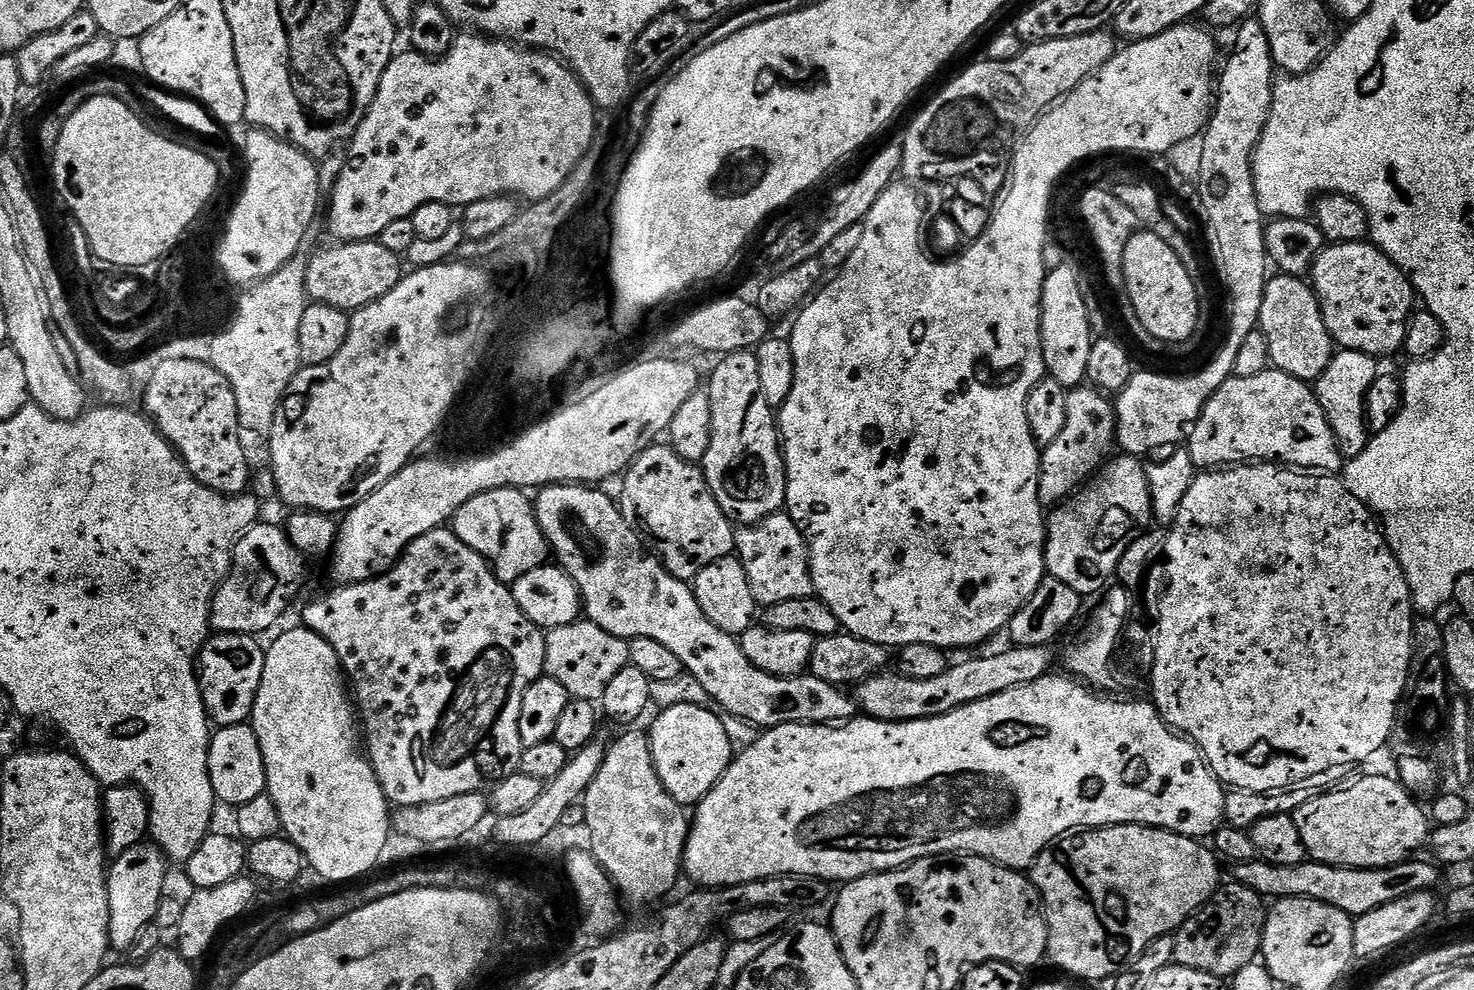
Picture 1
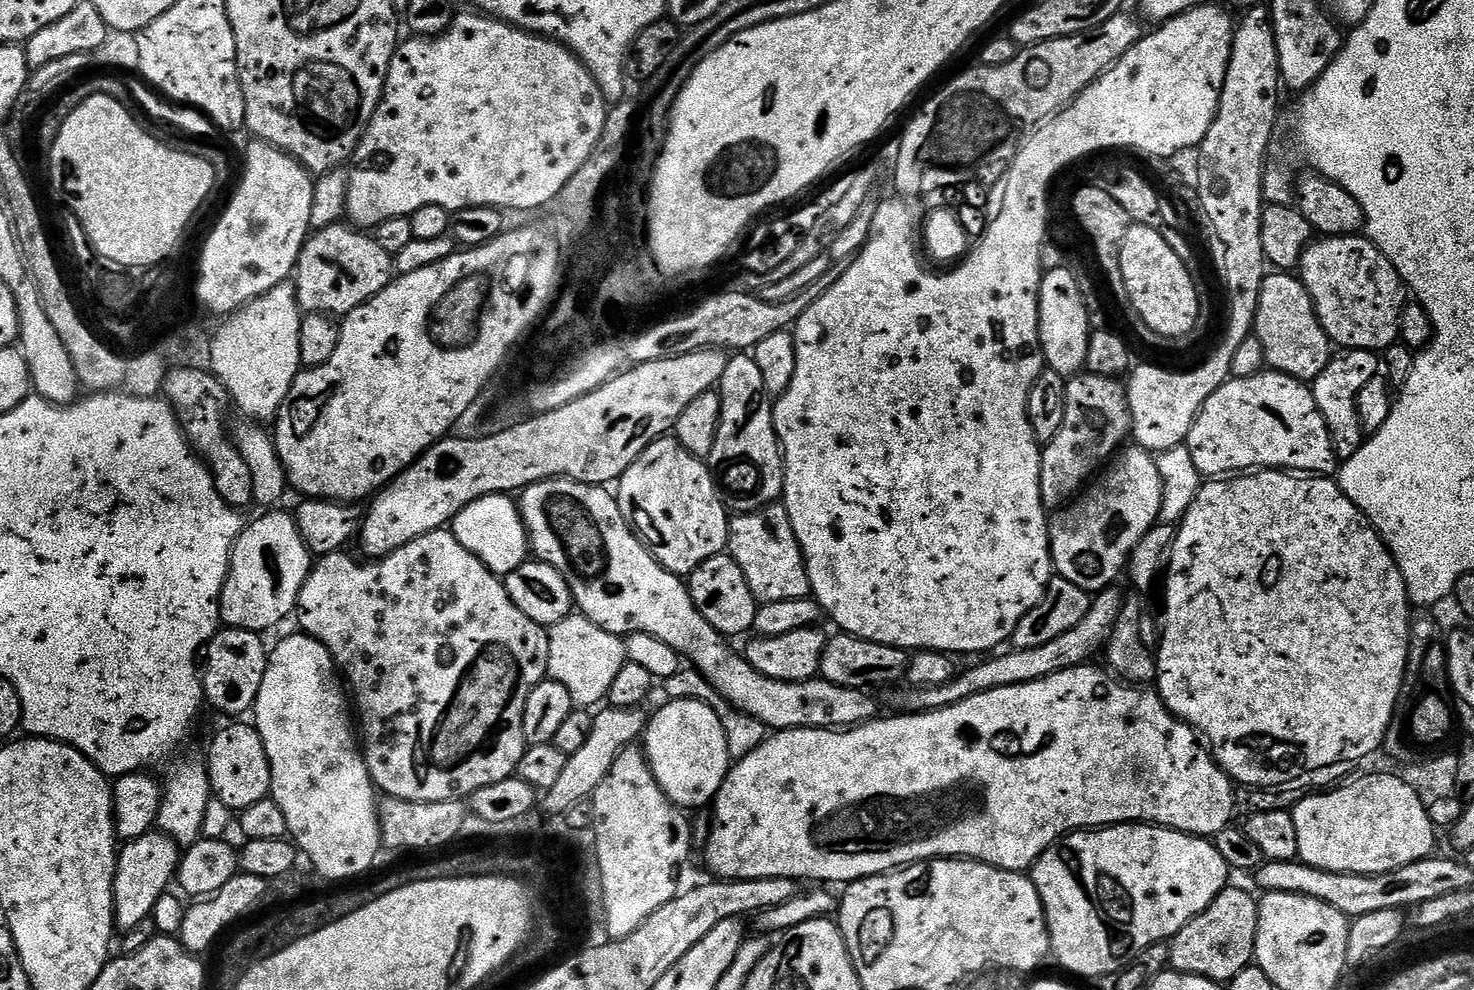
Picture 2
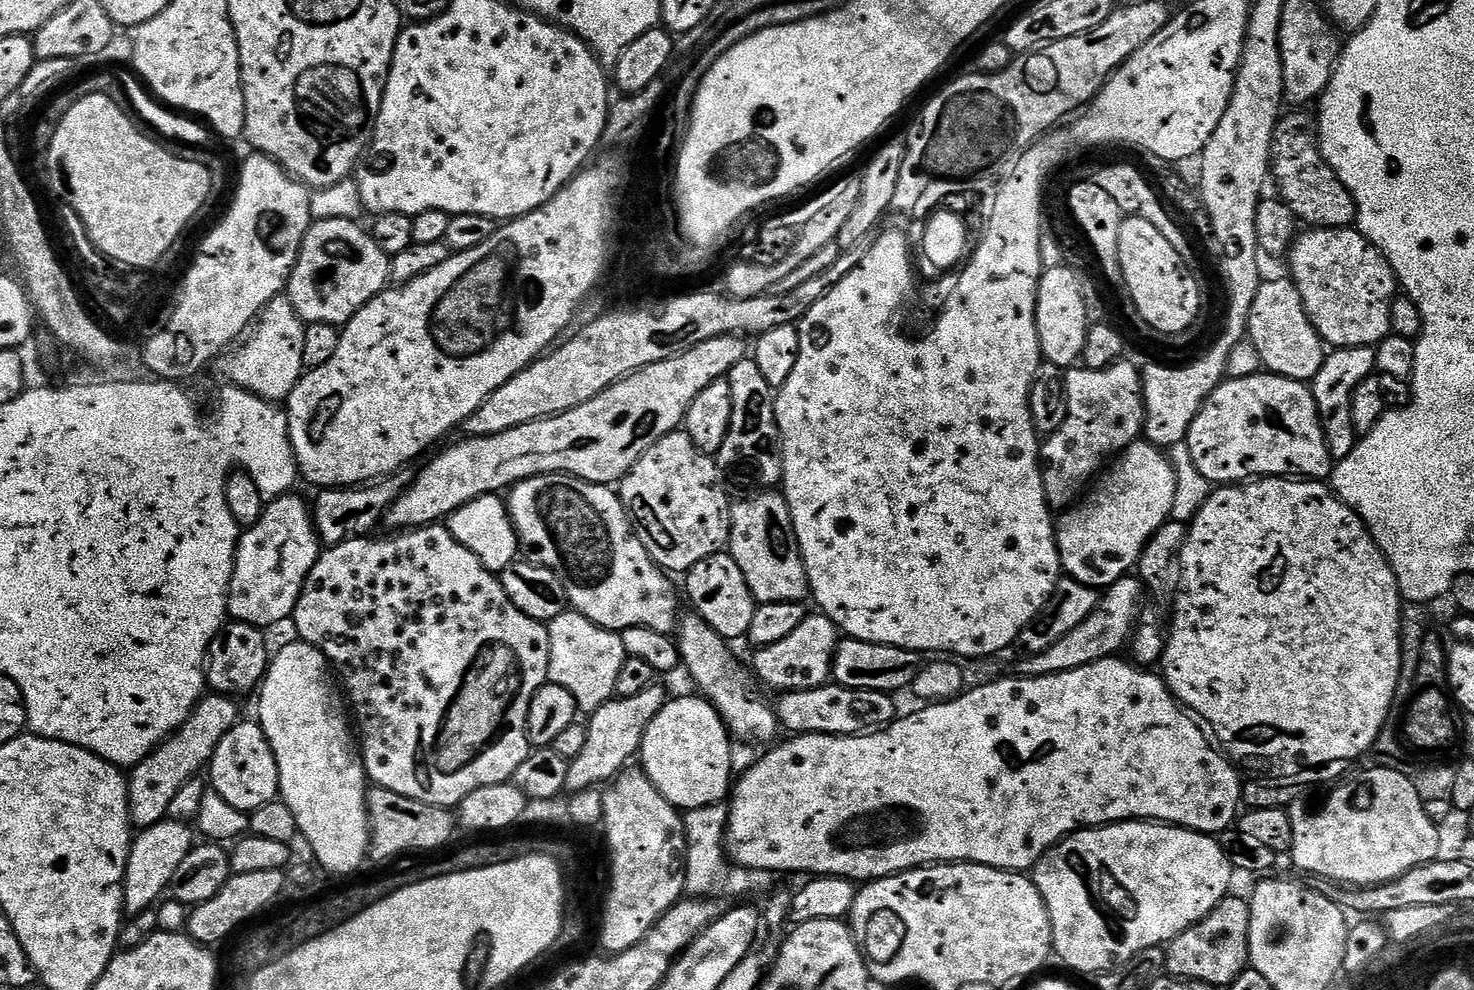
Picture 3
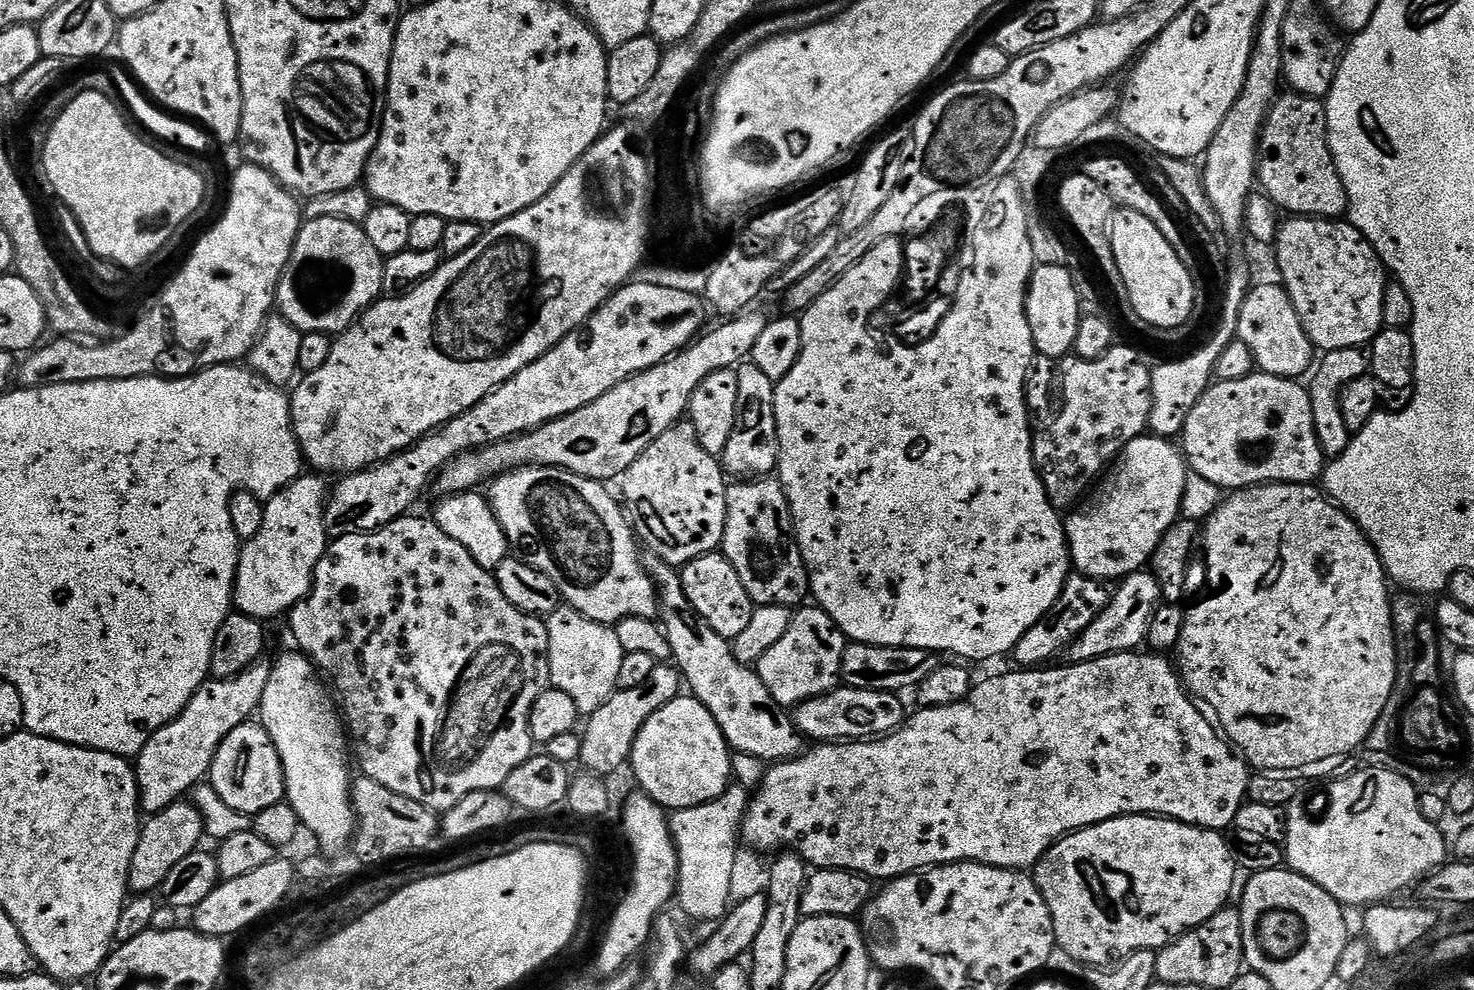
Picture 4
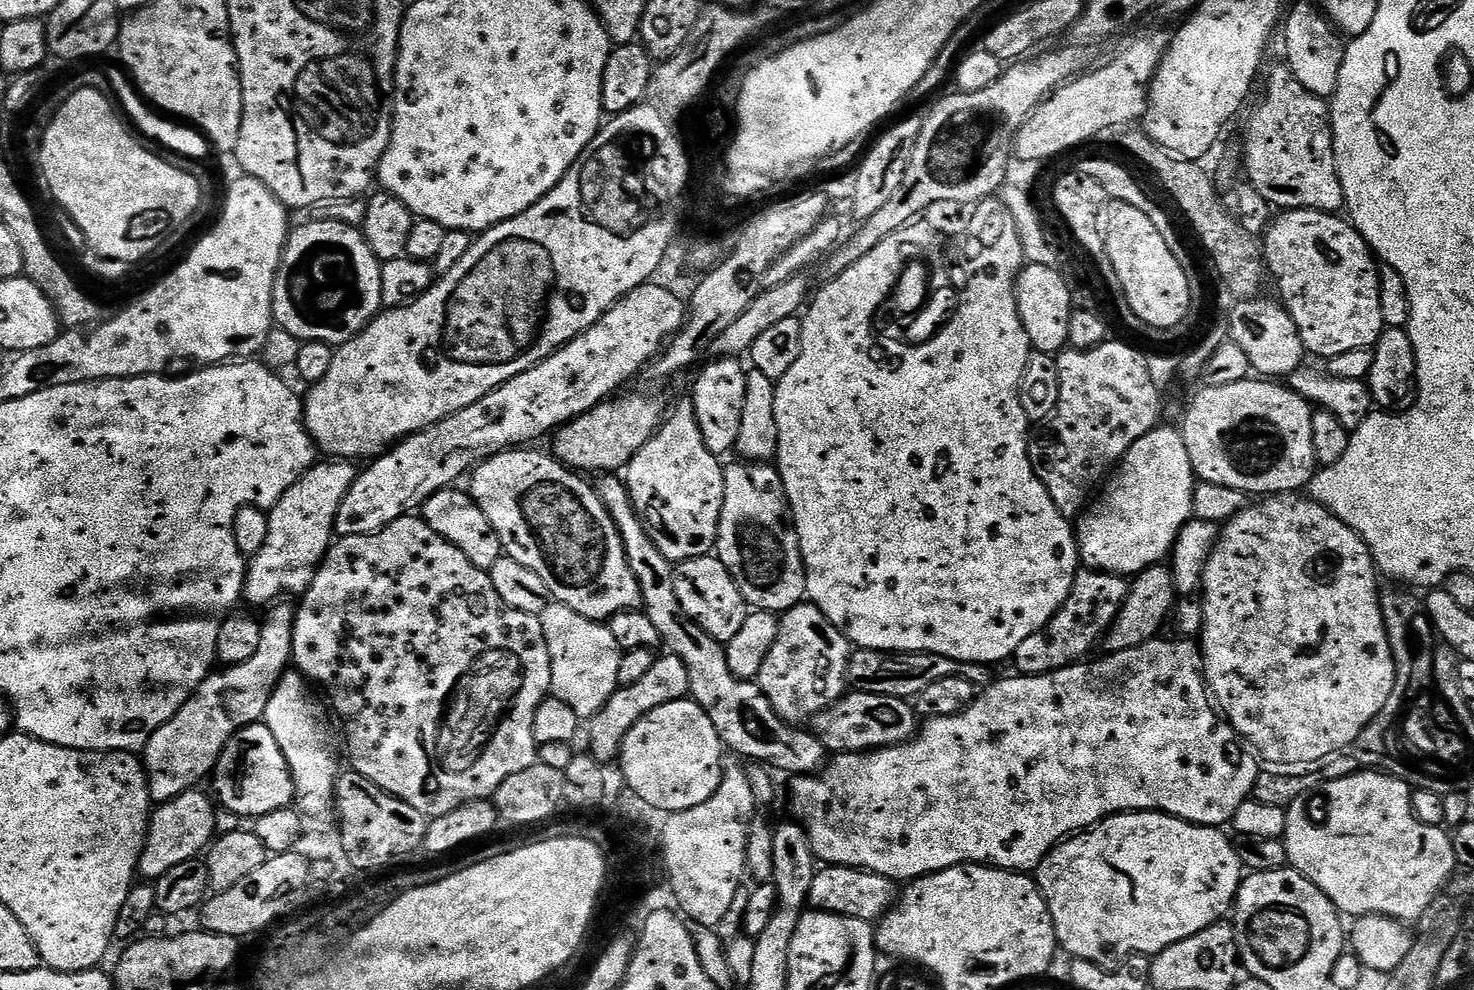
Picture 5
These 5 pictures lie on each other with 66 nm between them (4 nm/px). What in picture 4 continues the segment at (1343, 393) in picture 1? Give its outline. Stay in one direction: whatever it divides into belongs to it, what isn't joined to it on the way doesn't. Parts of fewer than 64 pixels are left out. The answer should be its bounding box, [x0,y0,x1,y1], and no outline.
[1307,346,1371,461]

